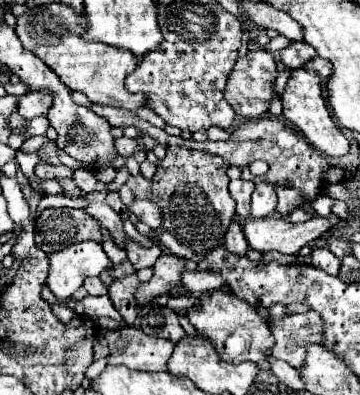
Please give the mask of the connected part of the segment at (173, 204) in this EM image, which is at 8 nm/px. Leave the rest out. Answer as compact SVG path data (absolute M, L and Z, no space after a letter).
M168 147L166 157L158 163L158 169L152 177L152 199L162 209L162 227L170 231L182 245L190 247L194 253L206 253L216 249L228 231L230 221L234 219L234 199L228 193L228 177L226 177L226 161L216 155L208 155L202 151L190 151L184 147Z

